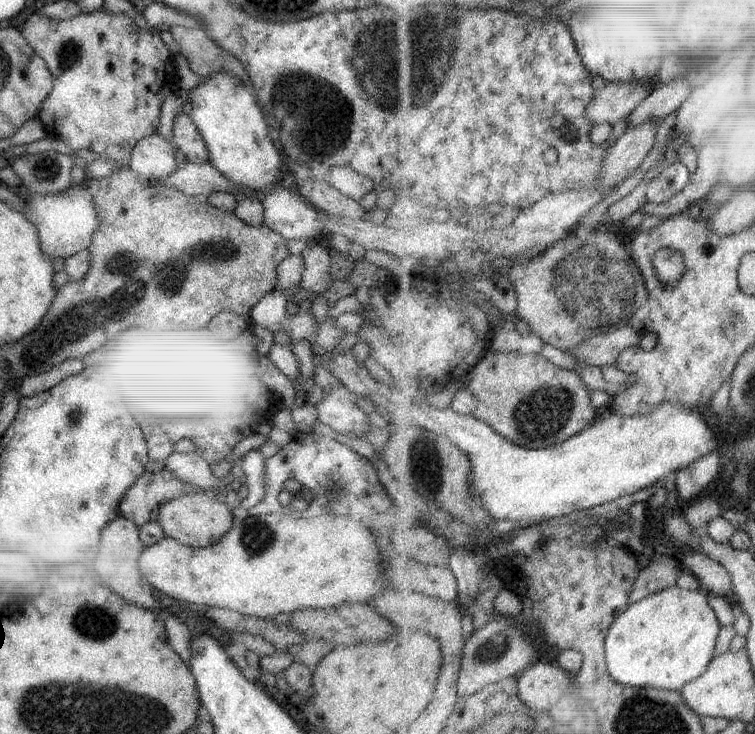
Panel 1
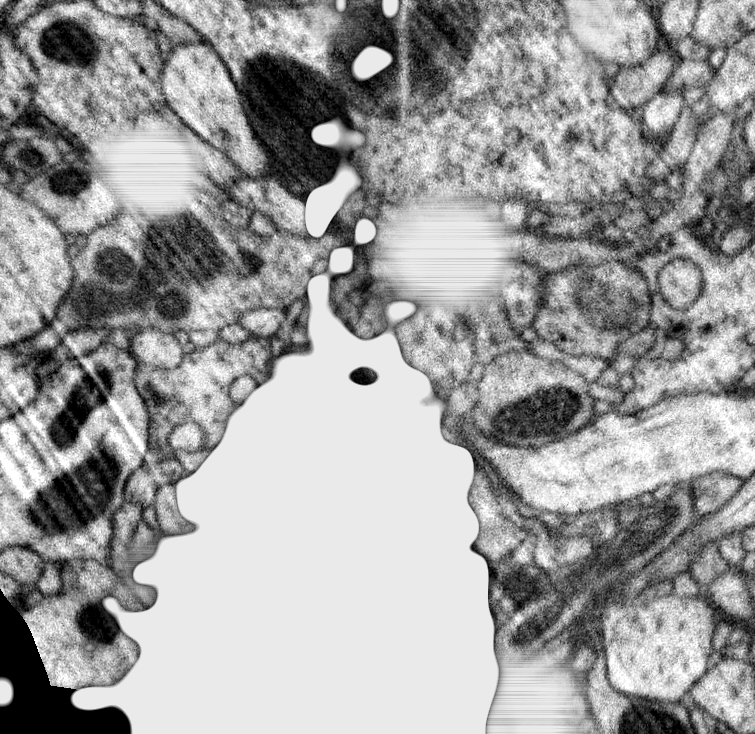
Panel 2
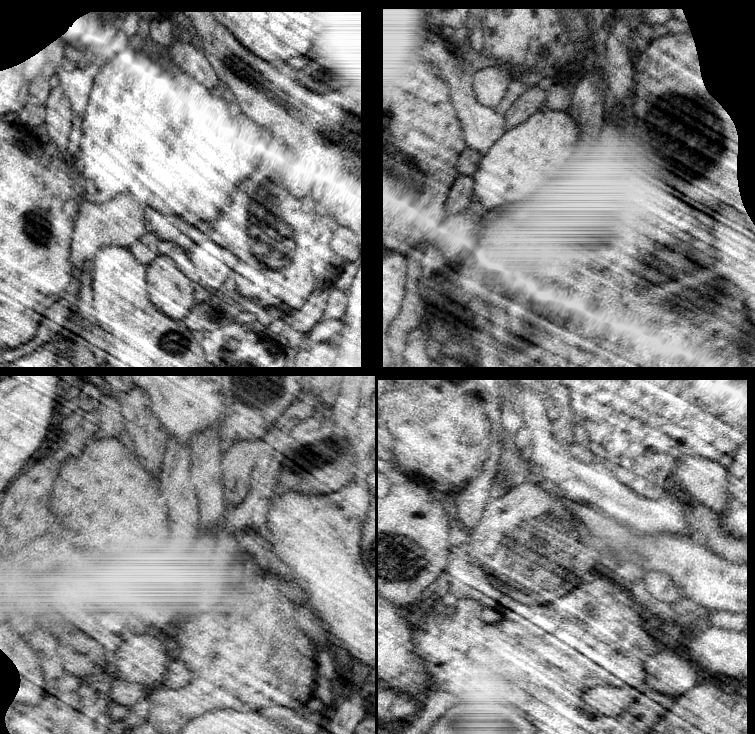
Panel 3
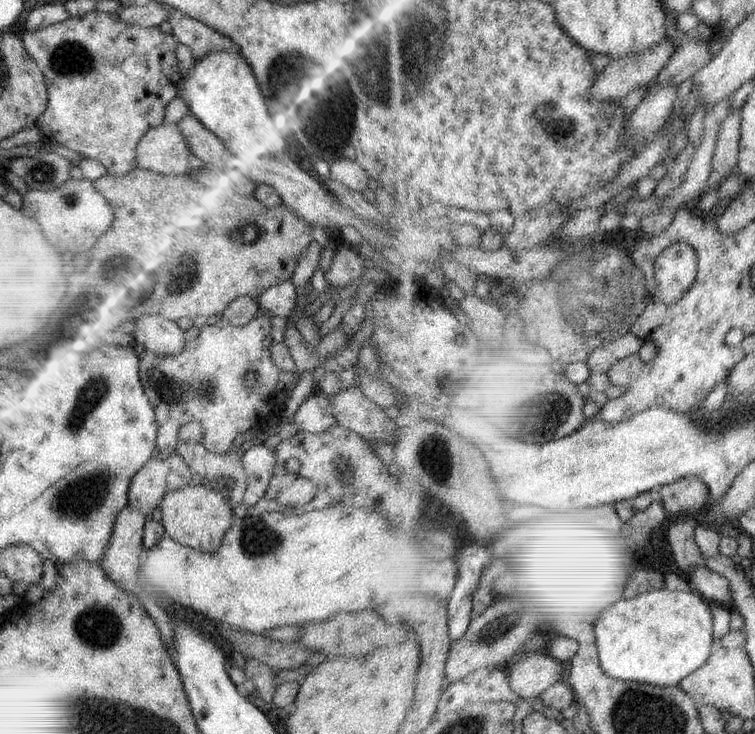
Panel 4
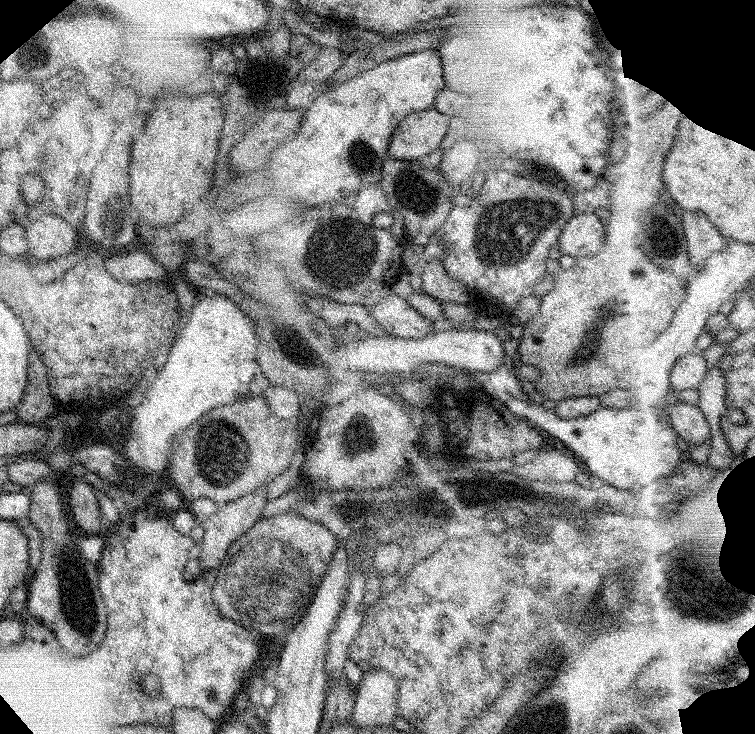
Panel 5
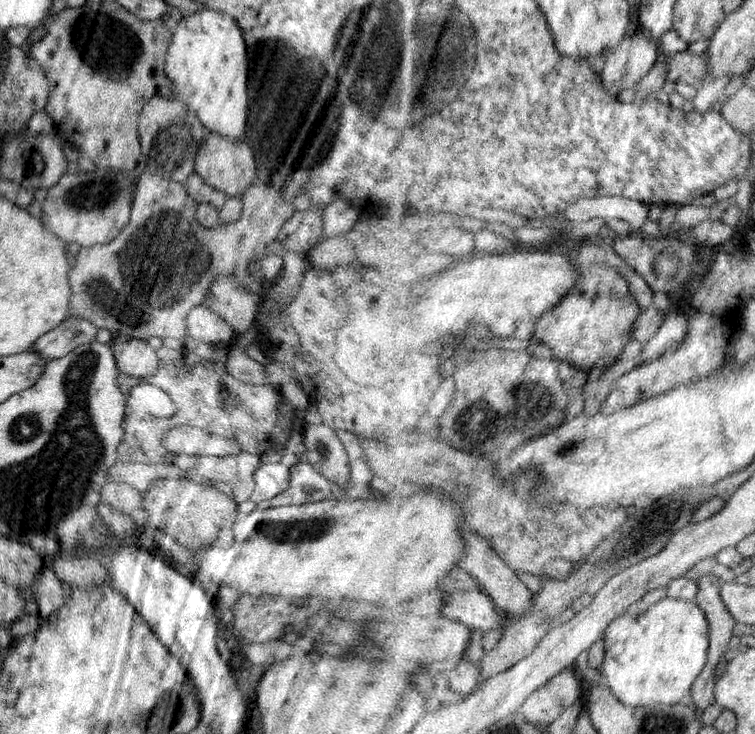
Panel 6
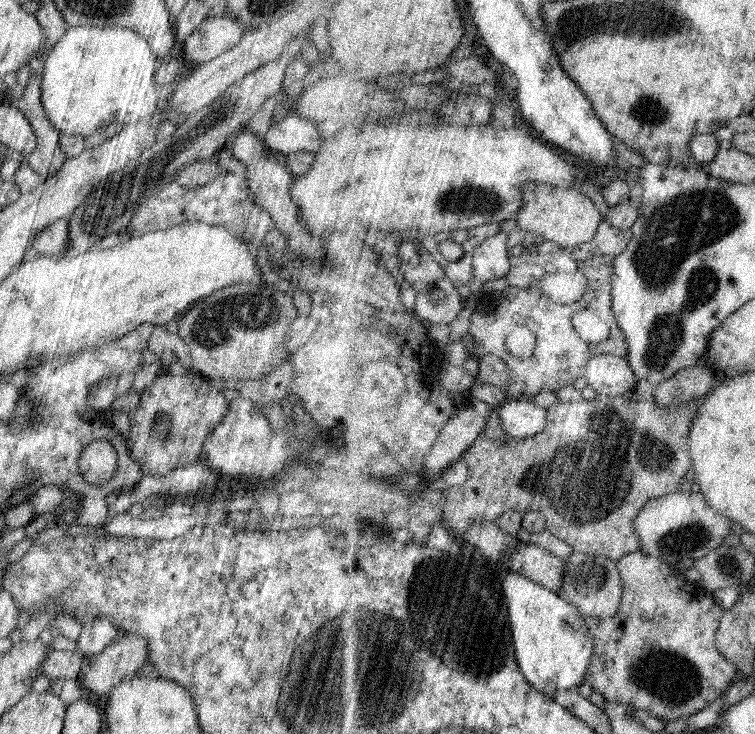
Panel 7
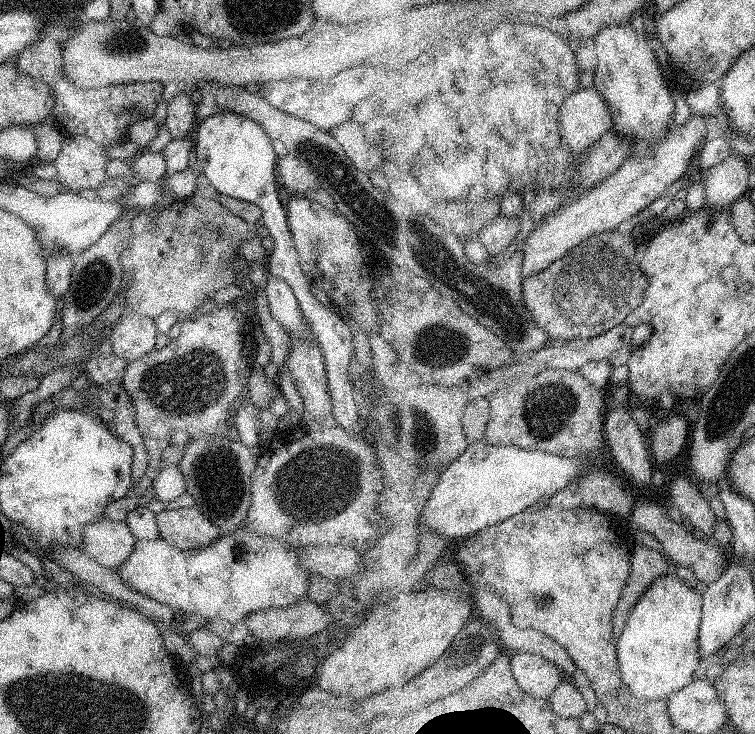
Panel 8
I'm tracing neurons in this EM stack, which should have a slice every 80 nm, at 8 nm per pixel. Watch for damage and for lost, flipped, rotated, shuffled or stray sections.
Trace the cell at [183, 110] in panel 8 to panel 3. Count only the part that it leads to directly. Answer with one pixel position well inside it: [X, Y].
[533, 98]

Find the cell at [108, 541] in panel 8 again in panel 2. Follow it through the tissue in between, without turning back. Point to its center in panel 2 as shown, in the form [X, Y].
[124, 522]

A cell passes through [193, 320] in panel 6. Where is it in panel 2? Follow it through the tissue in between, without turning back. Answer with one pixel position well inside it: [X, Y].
[264, 324]

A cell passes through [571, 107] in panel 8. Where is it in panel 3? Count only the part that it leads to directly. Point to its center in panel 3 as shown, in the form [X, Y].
[705, 483]

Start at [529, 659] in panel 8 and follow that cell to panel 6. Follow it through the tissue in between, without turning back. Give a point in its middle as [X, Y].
[548, 704]

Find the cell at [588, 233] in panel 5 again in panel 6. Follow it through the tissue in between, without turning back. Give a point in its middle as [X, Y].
[136, 359]

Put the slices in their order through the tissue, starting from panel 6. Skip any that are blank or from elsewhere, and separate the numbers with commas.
6, 7, 2, 4, 1, 3, 5, 8

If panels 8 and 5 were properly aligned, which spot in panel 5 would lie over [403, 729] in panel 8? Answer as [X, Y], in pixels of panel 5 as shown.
[111, 110]

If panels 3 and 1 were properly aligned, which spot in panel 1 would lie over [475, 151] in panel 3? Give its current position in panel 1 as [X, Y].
[211, 188]

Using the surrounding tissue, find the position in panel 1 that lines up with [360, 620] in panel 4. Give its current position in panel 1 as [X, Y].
[371, 616]

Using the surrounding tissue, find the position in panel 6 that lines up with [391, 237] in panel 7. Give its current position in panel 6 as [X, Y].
[361, 501]

